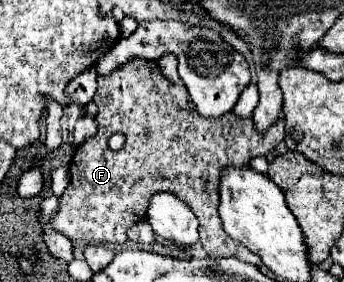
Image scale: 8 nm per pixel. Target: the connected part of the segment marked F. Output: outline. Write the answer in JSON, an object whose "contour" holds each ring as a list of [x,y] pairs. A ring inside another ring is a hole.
{"contour":[[[130,59],[128,63],[124,63],[120,69],[116,69],[116,71],[112,71],[108,77],[98,77],[98,89],[96,89],[96,95],[94,95],[94,101],[96,101],[96,105],[98,105],[98,115],[96,115],[96,121],[98,121],[98,133],[94,135],[94,137],[90,137],[86,143],[82,143],[80,147],[78,147],[78,151],[74,153],[74,159],[72,159],[72,165],[70,165],[70,179],[72,179],[72,183],[68,185],[68,189],[66,189],[66,193],[60,197],[60,207],[58,207],[58,211],[52,215],[52,225],[58,229],[58,231],[62,231],[64,235],[68,235],[72,241],[80,241],[80,239],[86,239],[86,241],[96,241],[96,243],[124,243],[128,237],[126,237],[126,231],[128,231],[128,227],[132,227],[134,223],[138,223],[138,221],[142,221],[144,217],[146,217],[146,207],[148,207],[148,199],[156,193],[156,191],[160,191],[160,189],[156,189],[154,185],[156,185],[156,181],[158,179],[168,179],[172,185],[170,185],[170,189],[168,191],[172,191],[174,195],[178,195],[190,209],[192,209],[192,213],[198,217],[198,221],[200,221],[200,227],[198,227],[198,233],[200,233],[200,243],[204,245],[204,249],[208,251],[208,255],[210,257],[238,257],[240,261],[246,261],[246,263],[252,263],[252,265],[260,265],[262,261],[260,261],[260,257],[256,255],[256,253],[252,253],[248,247],[244,247],[242,243],[238,243],[236,239],[232,239],[224,229],[222,229],[222,221],[220,221],[220,217],[218,217],[218,187],[220,187],[220,173],[224,171],[224,169],[228,169],[228,167],[238,167],[238,169],[242,169],[242,167],[248,167],[248,161],[252,159],[252,157],[256,157],[256,155],[268,155],[282,139],[284,139],[284,119],[280,117],[278,121],[276,121],[276,125],[272,125],[272,129],[266,129],[264,133],[260,133],[260,131],[256,131],[254,129],[254,121],[248,117],[248,119],[240,119],[240,117],[236,117],[234,113],[226,113],[226,115],[222,115],[220,119],[206,119],[206,117],[200,117],[200,113],[196,113],[196,109],[194,109],[194,105],[192,105],[192,101],[190,101],[190,97],[188,97],[188,91],[184,89],[184,83],[170,83],[162,73],[160,73],[160,67],[158,67],[158,63],[156,61],[148,61],[148,59]],[[116,131],[120,131],[120,133],[124,133],[126,135],[126,145],[124,145],[124,149],[120,149],[118,153],[114,153],[114,151],[110,151],[108,149],[108,137],[112,135],[112,133],[116,133]]]}

